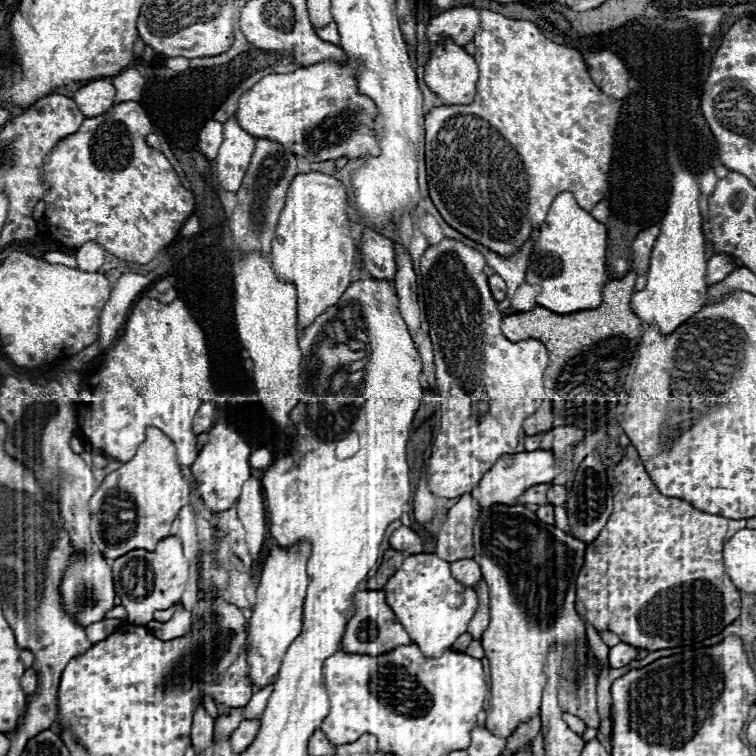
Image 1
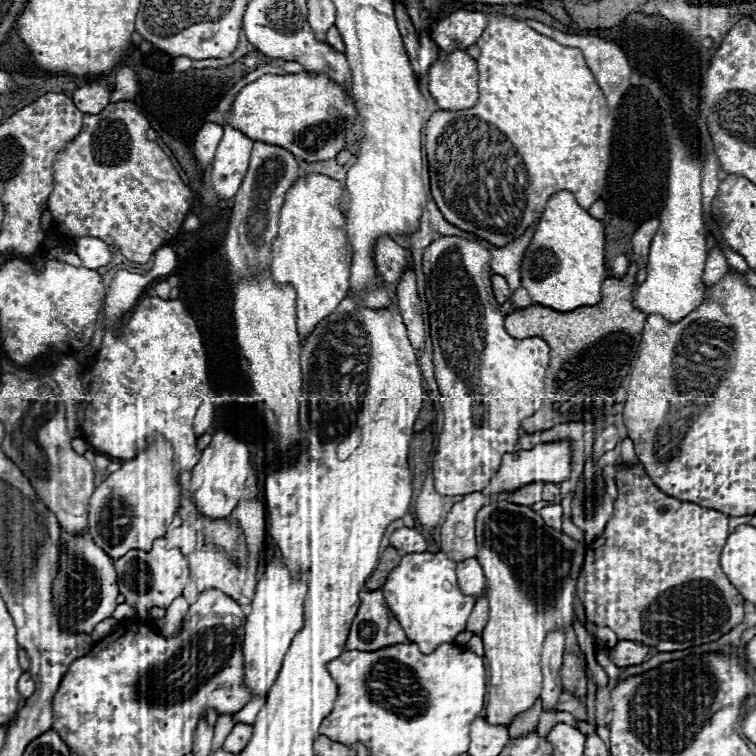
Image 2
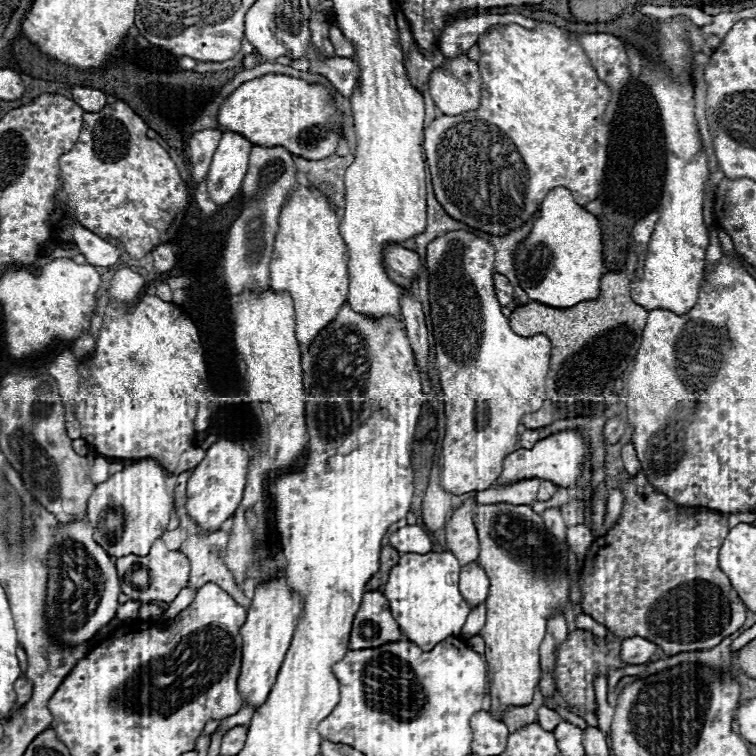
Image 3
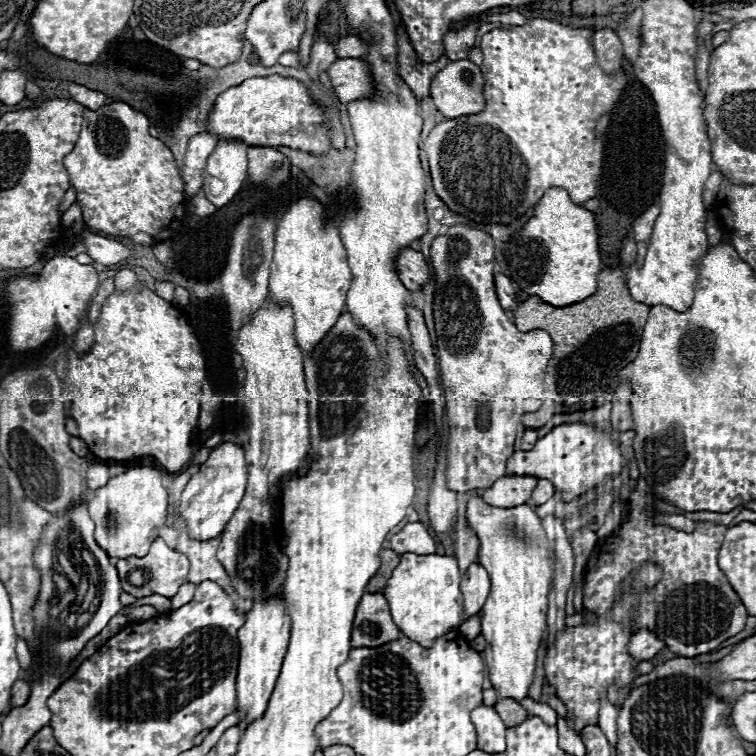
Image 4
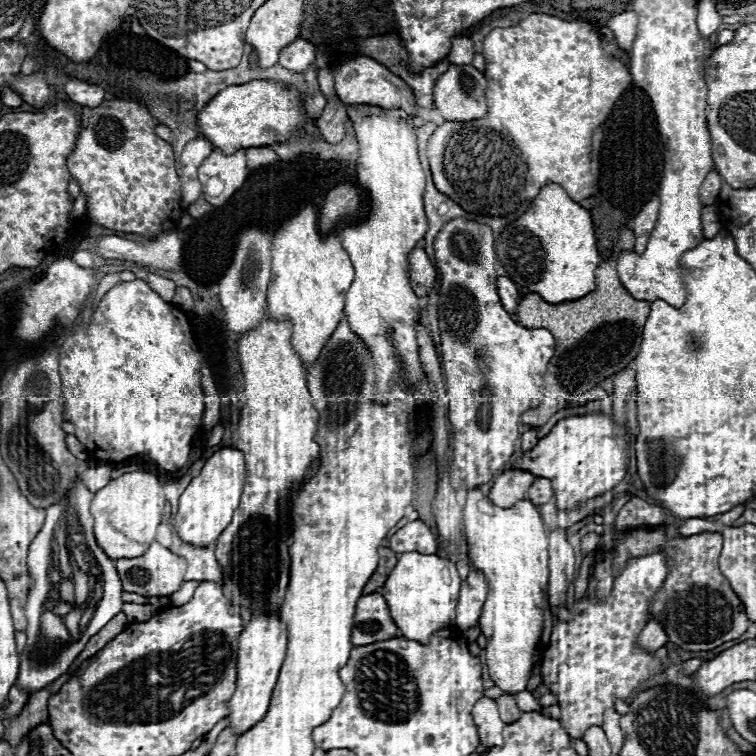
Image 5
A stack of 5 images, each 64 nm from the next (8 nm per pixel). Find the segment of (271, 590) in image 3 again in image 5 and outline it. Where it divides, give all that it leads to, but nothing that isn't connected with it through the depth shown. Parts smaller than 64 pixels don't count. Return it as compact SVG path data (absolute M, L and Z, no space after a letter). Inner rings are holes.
M278 614L252 616L252 620L246 624L244 632L238 638L238 656L236 656L238 680L236 680L236 692L228 702L228 710L230 710L228 728L232 728L236 736L242 736L260 720L264 720L284 654L286 654L286 626L280 622L280 616Z

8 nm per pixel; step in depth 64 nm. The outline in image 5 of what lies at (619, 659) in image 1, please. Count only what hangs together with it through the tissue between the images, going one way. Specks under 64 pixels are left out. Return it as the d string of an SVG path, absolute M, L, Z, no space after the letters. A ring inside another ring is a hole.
M650 620L638 638L638 646L644 650L652 650L652 652L662 648L666 642L668 642L668 636L664 632L664 626L658 620Z

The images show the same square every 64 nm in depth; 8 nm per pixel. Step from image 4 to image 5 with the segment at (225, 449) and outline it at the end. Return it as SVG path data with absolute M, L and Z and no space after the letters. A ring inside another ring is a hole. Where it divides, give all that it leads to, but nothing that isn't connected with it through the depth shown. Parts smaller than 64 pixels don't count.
M222 448L214 452L206 460L200 476L196 476L180 496L180 506L172 522L178 536L196 548L214 546L218 536L230 524L232 512L238 508L242 486L244 486L244 454L232 448Z

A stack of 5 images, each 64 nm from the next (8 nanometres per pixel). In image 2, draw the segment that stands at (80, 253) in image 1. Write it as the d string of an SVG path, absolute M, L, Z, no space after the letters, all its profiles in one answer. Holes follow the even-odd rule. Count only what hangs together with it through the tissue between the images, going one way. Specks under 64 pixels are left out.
M94 236L76 238L76 254L82 258L82 266L88 266L90 270L98 270L112 260L110 246Z

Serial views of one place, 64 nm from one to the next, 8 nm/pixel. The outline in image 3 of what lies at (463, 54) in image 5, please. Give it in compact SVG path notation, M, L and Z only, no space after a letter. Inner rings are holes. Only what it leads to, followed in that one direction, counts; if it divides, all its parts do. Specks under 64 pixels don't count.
M484 14L484 16L460 16L452 20L448 26L444 26L440 44L442 54L446 58L462 56L470 50L470 46L476 44L478 36L494 26L494 24L520 24L524 28L534 28L536 20L530 20L522 14Z

